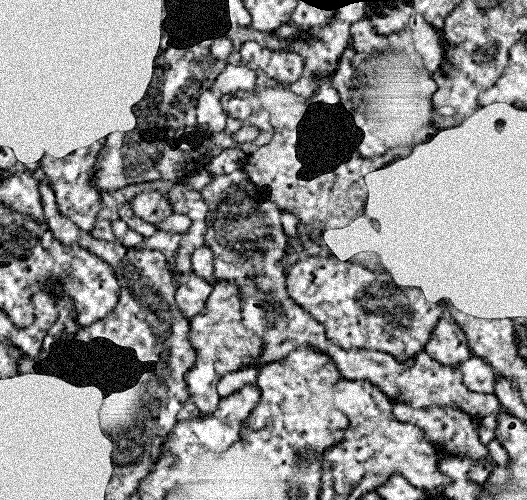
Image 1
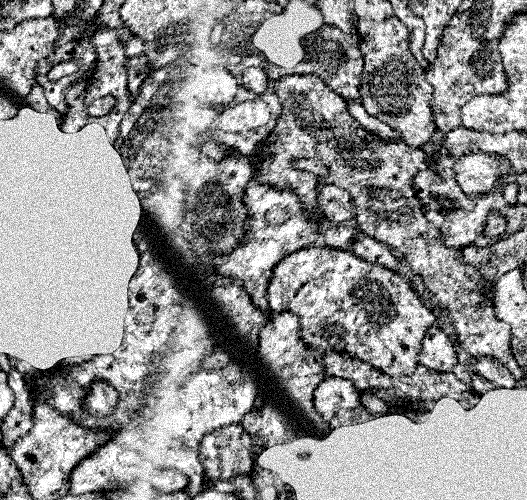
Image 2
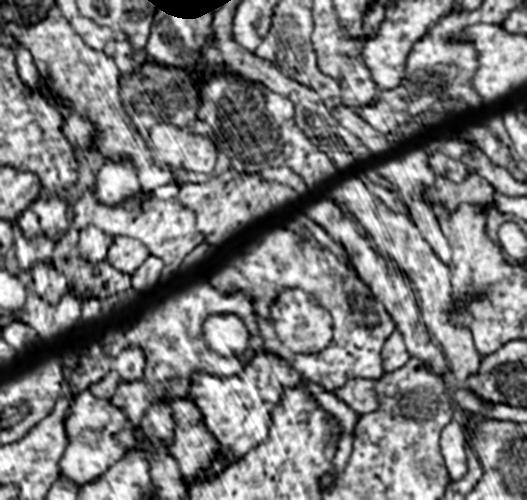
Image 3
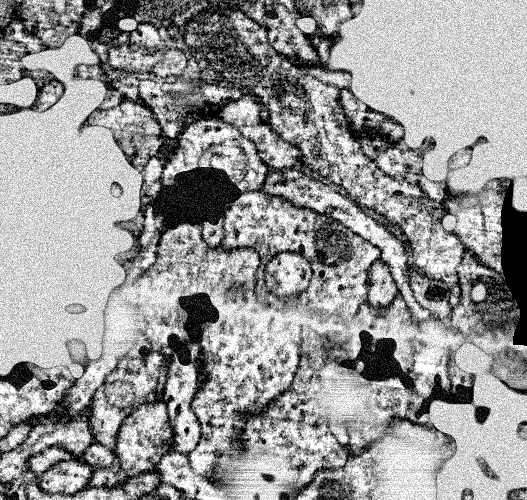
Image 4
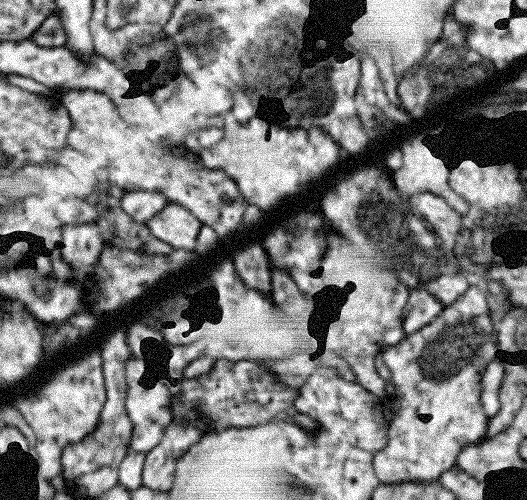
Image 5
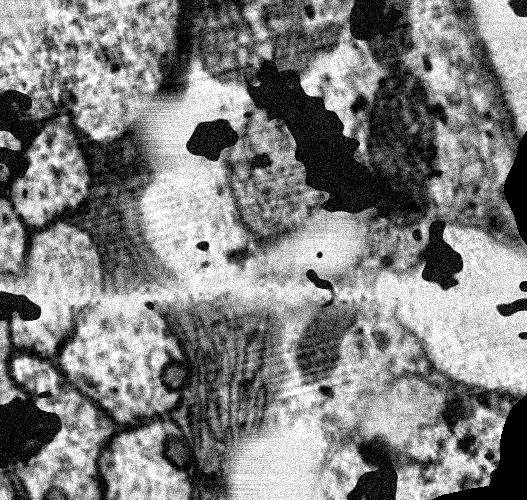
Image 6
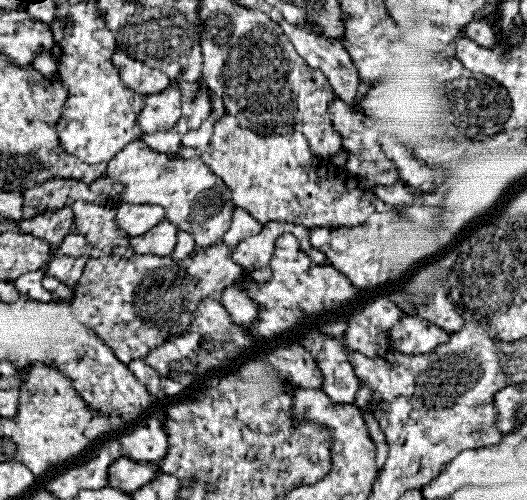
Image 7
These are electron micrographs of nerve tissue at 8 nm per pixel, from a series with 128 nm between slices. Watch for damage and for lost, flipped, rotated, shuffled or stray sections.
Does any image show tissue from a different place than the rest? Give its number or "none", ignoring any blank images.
6

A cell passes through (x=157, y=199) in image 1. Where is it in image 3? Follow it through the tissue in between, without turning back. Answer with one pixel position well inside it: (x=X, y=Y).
(x=127, y=255)

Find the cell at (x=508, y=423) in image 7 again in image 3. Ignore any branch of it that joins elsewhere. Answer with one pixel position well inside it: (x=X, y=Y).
(x=453, y=439)

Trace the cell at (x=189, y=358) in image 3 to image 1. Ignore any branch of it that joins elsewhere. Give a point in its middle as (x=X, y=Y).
(x=223, y=345)

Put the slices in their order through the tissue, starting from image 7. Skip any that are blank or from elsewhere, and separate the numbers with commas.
7, 5, 3, 4, 2, 1

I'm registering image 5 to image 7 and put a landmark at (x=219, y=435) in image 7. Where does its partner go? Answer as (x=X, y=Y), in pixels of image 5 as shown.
(x=216, y=401)

